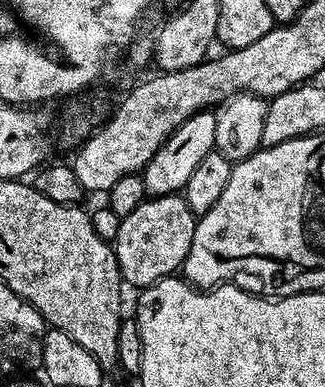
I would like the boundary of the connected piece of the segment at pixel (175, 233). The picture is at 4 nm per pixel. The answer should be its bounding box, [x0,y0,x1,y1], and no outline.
[112,193,196,288]

